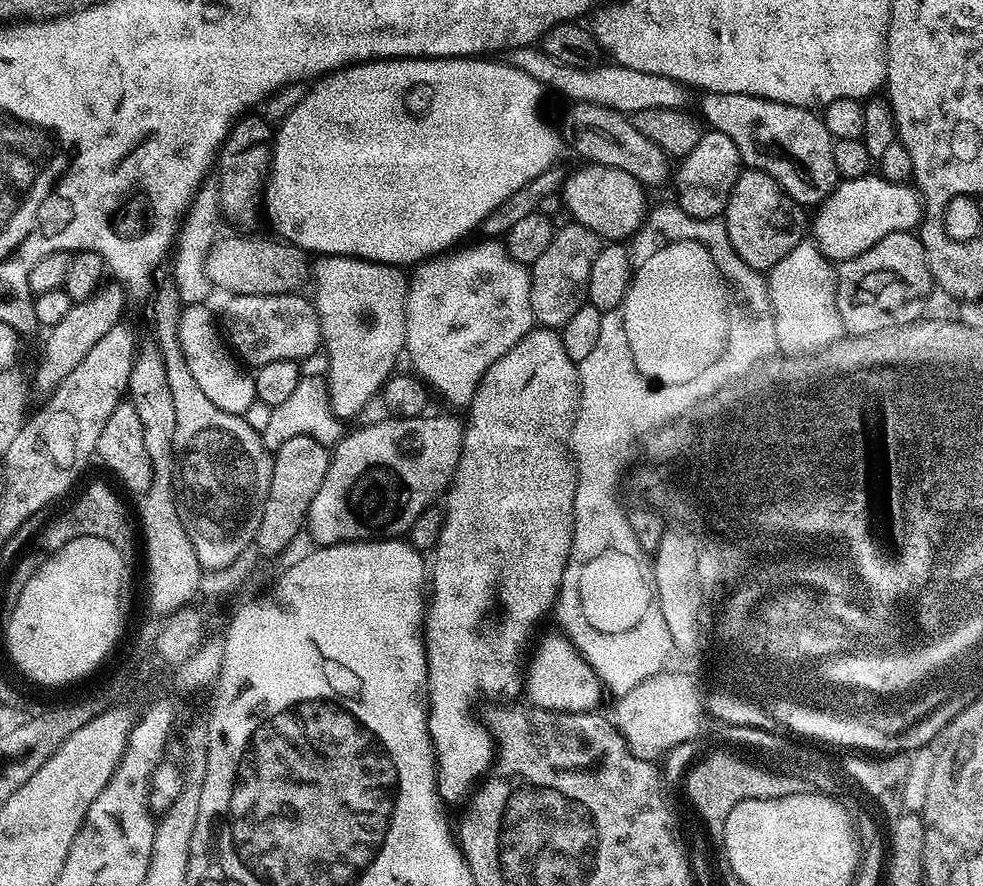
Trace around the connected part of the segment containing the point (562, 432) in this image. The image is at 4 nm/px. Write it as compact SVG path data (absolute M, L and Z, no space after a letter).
M539 326L492 363L466 409L464 448L446 492L448 508L443 509L442 534L430 560L430 603L422 629L428 653L428 732L436 754L441 801L465 797L480 767L492 756L487 737L478 732L468 714L472 698L479 692L486 696L505 692L505 697L512 698L519 688L521 691L520 651L536 622L547 612L549 615L557 603L572 545L578 473L570 455L570 437L579 410L577 361L566 354L559 331Z

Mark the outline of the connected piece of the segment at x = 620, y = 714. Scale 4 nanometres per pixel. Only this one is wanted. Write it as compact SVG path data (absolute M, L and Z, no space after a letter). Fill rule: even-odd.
M661 670L655 672L646 682L638 682L634 690L623 693L616 704L616 709L610 712L610 719L621 732L624 733L629 744L632 745L632 751L643 760L655 761L656 756L668 754L672 748L687 740L695 740L701 734L700 723L706 717L706 700L701 694L700 688L696 685L696 680L688 672L668 672Z

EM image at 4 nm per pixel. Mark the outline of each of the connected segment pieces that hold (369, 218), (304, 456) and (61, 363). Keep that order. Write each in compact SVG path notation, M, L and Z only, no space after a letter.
M409 58L407 60L369 60L366 64L351 64L349 68L339 68L337 72L329 72L323 77L322 82L317 83L316 89L305 91L303 100L300 100L291 108L279 121L278 127L274 132L274 147L272 150L272 163L270 165L270 175L266 180L266 187L262 197L263 207L266 209L266 216L276 223L275 235L279 239L304 249L309 254L323 254L325 256L356 256L360 260L373 260L379 264L394 264L397 266L419 265L421 262L435 258L441 254L447 253L453 246L459 245L463 236L468 236L472 231L479 229L483 225L484 219L488 217L494 209L502 206L514 190L522 190L526 182L532 178L538 178L542 170L553 167L560 156L560 136L540 117L540 99L546 94L545 89L528 74L522 70L514 69L513 66L504 65L496 58Z
M306 436L292 438L274 452L270 494L266 498L262 522L258 526L258 534L254 541L261 557L279 557L291 543L294 543L294 536L305 527L310 502L314 502L314 494L318 494L322 478L326 478L329 459L329 449L314 438Z
M116 282L103 285L97 289L95 295L90 299L73 303L65 318L47 331L47 338L40 356L40 362L32 376L33 395L40 400L48 399L53 394L63 378L79 365L90 349L114 326L121 323L123 319L125 289Z

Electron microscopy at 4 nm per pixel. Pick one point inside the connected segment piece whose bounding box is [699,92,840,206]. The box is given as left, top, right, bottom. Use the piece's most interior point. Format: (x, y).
(790, 144)

